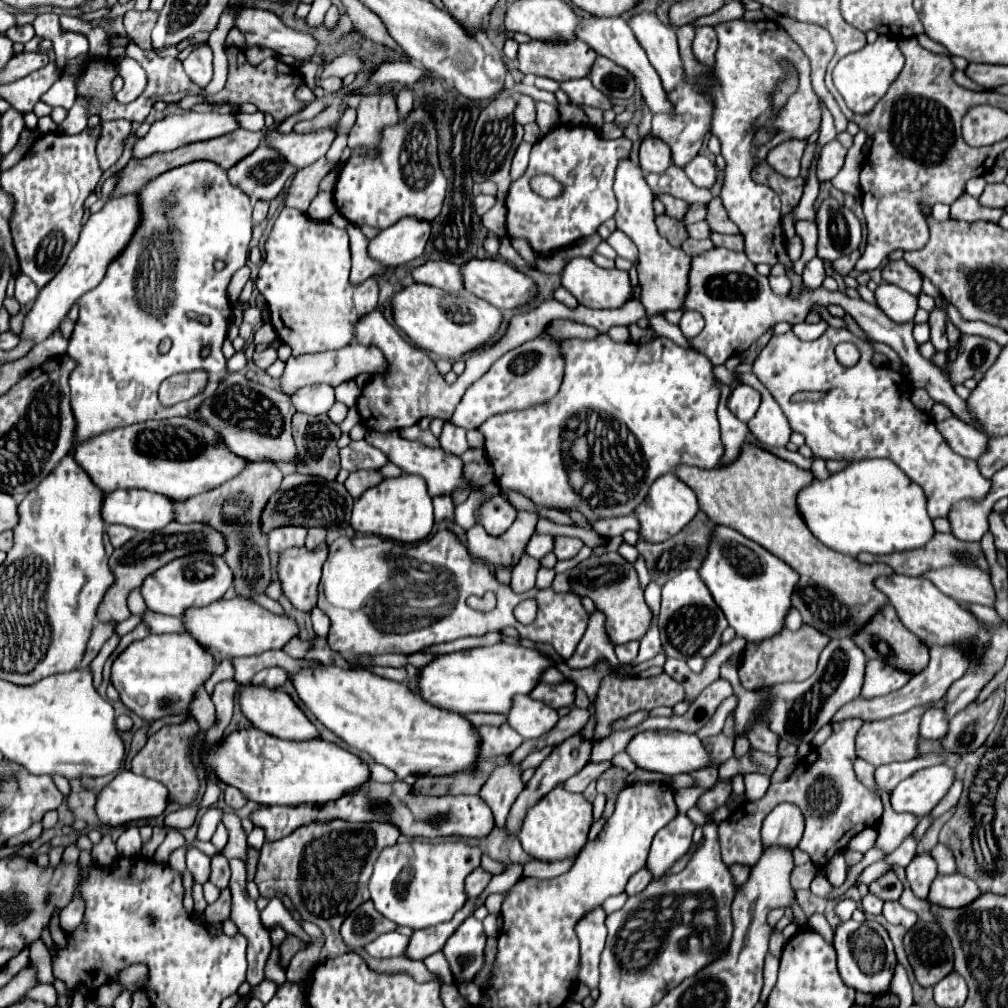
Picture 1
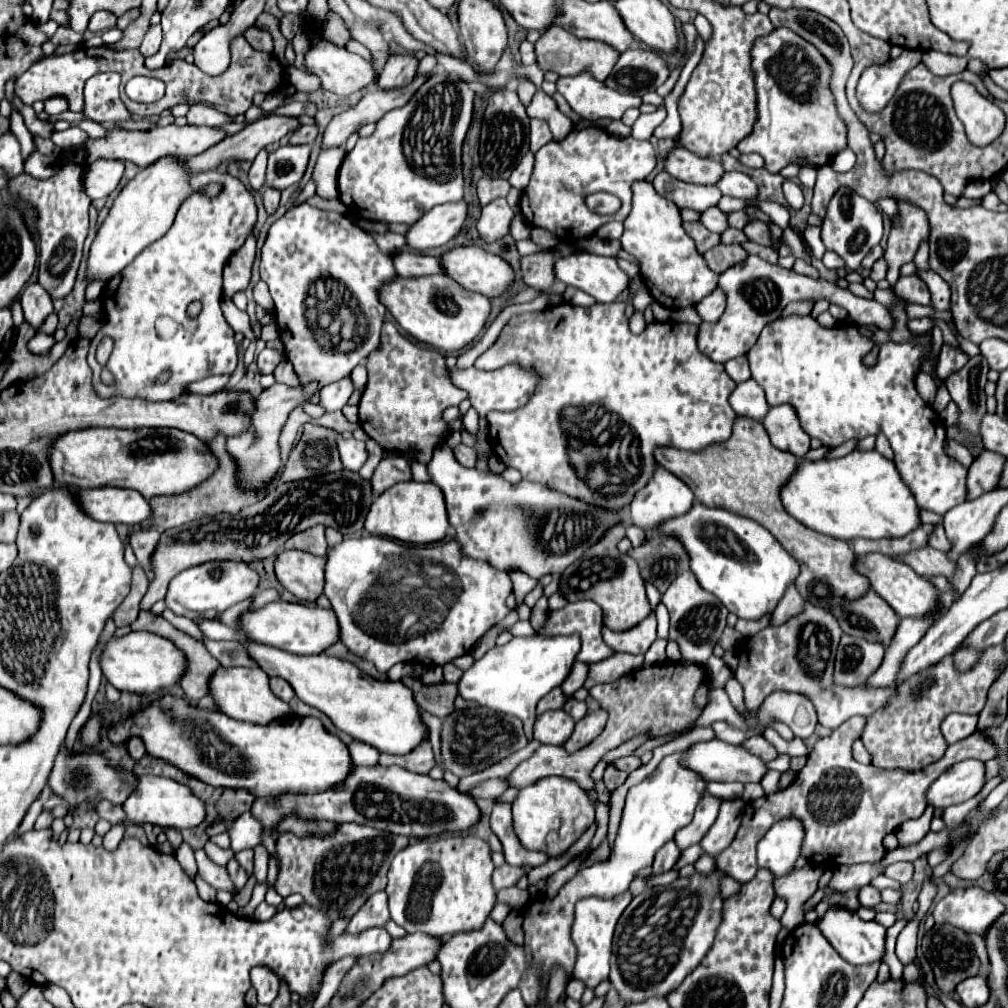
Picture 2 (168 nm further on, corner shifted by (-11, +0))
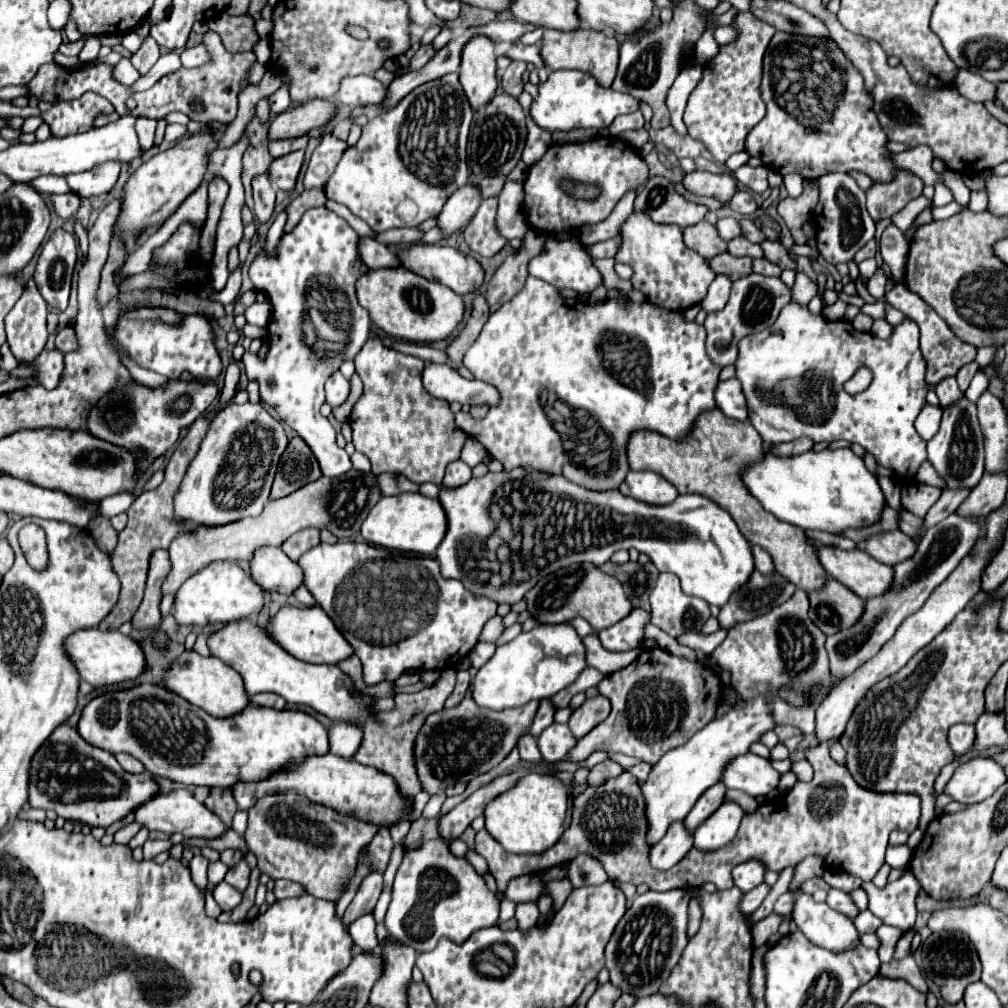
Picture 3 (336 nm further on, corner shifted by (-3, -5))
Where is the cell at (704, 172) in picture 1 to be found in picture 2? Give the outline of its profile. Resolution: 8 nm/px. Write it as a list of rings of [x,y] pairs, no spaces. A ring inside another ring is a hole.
[[[723,172],[721,180],[715,186],[725,196],[735,196],[735,198],[755,198],[757,196],[755,182],[743,172]]]

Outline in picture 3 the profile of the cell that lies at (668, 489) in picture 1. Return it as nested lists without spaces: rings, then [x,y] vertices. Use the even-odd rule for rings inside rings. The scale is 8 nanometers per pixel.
[[[629,471],[627,479],[621,483],[619,491],[623,495],[631,495],[631,497],[651,503],[651,505],[671,503],[679,495],[677,489],[667,479],[663,479],[661,475],[657,475],[653,471]]]

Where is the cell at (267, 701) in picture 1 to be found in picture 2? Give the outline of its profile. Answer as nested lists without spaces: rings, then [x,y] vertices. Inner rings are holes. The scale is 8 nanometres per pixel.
[[[219,668],[211,678],[211,694],[223,714],[243,722],[267,724],[275,722],[275,718],[287,718],[287,714],[293,714],[291,706],[271,692],[269,678],[259,668]]]

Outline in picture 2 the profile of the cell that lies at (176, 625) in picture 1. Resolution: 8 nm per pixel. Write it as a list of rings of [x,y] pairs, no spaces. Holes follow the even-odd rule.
[[[219,618],[203,620],[197,624],[205,638],[209,640],[239,640],[245,644],[249,656],[257,660],[263,672],[267,676],[281,676],[285,678],[295,694],[309,706],[321,710],[329,720],[345,734],[359,742],[367,742],[369,746],[375,746],[381,754],[395,754],[403,756],[415,750],[423,738],[427,738],[429,730],[427,724],[421,720],[421,708],[413,698],[413,690],[407,688],[401,680],[377,680],[369,674],[361,672],[351,662],[329,658],[329,656],[297,656],[289,654],[285,650],[263,646],[255,642],[247,642],[241,630],[235,630],[233,626],[225,626]]]

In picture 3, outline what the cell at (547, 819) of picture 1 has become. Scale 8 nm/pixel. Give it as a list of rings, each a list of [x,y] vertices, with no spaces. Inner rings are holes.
[[[523,775],[511,789],[487,803],[483,811],[485,831],[489,831],[489,835],[509,853],[543,853],[563,835],[571,801],[571,789],[555,775]]]

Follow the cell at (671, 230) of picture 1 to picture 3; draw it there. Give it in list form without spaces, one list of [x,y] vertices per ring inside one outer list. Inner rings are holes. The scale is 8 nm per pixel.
[[[699,221],[687,227],[683,231],[683,239],[689,249],[697,251],[705,259],[713,259],[715,255],[727,251],[727,243],[719,237],[715,225],[709,221]]]

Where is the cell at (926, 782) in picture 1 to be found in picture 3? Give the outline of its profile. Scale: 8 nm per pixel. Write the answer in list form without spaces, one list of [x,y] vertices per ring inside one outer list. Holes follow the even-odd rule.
[[[971,757],[957,767],[943,793],[963,805],[971,805],[987,799],[1005,781],[1005,769],[991,757]]]

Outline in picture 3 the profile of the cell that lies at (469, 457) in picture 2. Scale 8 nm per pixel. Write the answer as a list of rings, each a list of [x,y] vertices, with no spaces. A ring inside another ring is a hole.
[[[455,461],[455,463],[449,463],[449,465],[447,465],[445,479],[443,479],[441,487],[455,489],[455,487],[465,485],[469,479],[471,479],[471,467],[465,465],[463,461]]]

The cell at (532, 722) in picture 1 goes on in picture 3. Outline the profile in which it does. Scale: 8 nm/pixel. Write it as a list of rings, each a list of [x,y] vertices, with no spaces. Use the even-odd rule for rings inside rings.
[[[559,723],[549,725],[537,737],[537,745],[547,763],[565,761],[569,751],[575,747],[575,743],[577,743],[577,739],[571,735],[571,729],[567,725],[559,725]]]

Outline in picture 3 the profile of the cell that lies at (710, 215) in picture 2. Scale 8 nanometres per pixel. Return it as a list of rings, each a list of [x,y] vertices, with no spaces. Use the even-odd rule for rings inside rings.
[[[719,219],[719,221],[717,221],[717,231],[719,231],[719,235],[721,235],[725,241],[731,241],[731,239],[743,235],[743,233],[741,233],[741,225],[739,225],[737,219]]]

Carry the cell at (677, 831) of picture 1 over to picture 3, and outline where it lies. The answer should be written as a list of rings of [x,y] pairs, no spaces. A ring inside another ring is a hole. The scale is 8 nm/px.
[[[715,783],[713,787],[709,787],[695,803],[695,807],[689,811],[689,815],[685,817],[685,825],[687,829],[695,831],[711,813],[717,811],[717,807],[725,801],[725,791],[727,787],[723,787],[723,783]]]

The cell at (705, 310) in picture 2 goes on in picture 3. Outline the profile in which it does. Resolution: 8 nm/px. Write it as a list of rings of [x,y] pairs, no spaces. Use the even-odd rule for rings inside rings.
[[[717,275],[709,287],[709,293],[707,297],[703,299],[703,309],[707,313],[713,313],[713,311],[719,311],[725,307],[727,299],[729,299],[729,293],[731,293],[731,279],[727,275]]]

